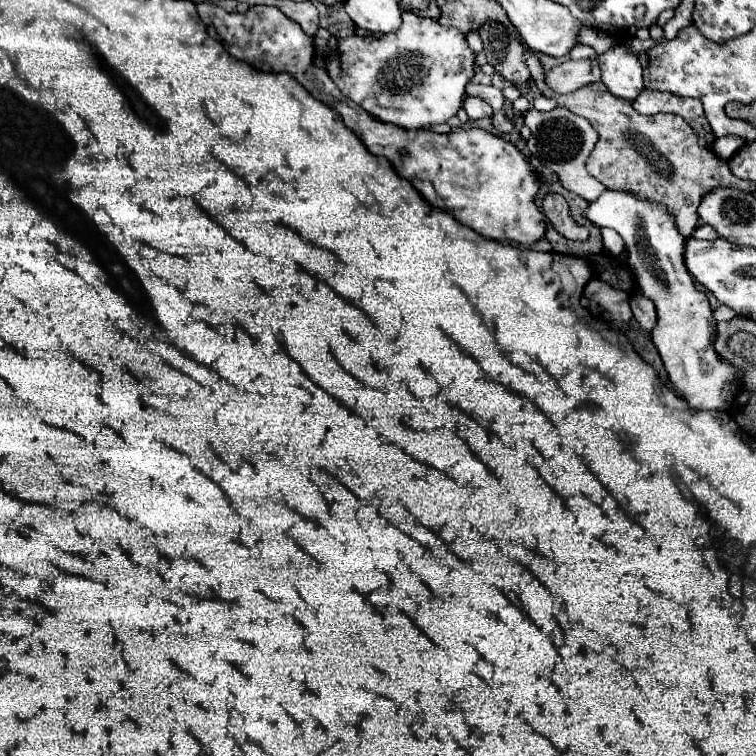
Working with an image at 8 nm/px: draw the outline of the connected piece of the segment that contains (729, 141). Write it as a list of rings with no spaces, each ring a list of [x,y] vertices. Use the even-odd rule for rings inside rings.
[[[727,135],[727,137],[715,139],[713,151],[717,153],[717,157],[721,157],[721,159],[727,161],[727,159],[731,159],[731,157],[741,149],[741,145],[743,145],[741,139],[737,139],[735,135]]]

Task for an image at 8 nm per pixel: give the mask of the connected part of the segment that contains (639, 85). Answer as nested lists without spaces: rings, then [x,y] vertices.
[[[619,43],[613,49],[605,51],[597,57],[597,61],[603,73],[601,81],[615,97],[633,101],[645,89],[639,59],[625,43]]]

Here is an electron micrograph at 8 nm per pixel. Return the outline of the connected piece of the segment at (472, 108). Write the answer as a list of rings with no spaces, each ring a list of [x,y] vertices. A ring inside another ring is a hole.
[[[467,97],[463,103],[469,119],[481,119],[481,117],[489,117],[493,115],[493,109],[489,107],[489,103],[481,101],[479,97]]]

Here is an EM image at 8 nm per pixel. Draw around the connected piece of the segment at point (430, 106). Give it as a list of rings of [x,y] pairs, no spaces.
[[[411,11],[403,13],[401,29],[385,35],[351,35],[337,47],[337,59],[327,63],[329,77],[345,97],[361,105],[373,117],[405,129],[423,129],[431,123],[445,123],[461,107],[465,85],[473,77],[473,51],[465,35],[455,27],[441,27],[435,19],[423,19]]]

